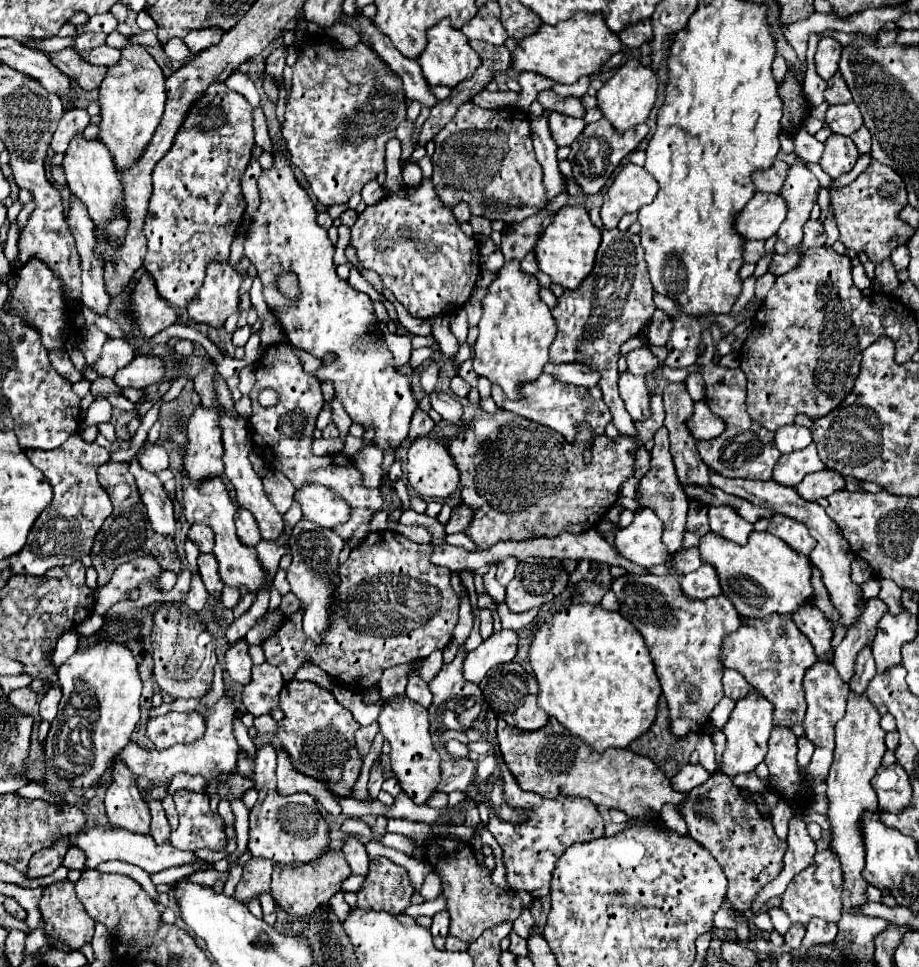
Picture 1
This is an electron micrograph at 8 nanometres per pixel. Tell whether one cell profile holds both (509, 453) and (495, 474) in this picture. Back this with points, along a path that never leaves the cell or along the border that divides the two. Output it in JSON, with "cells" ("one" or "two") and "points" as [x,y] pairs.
{"cells":"one","points":[[496,462]]}

